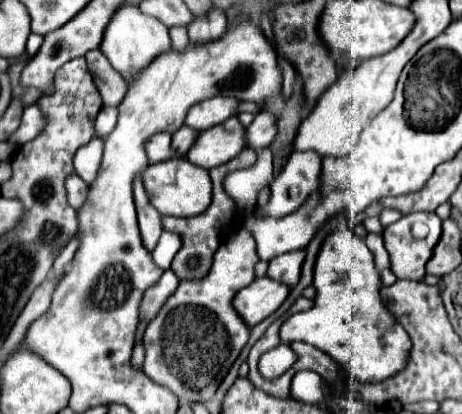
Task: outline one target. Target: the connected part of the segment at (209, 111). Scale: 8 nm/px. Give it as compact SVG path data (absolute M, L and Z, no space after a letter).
M231 97L205 99L205 101L201 101L201 103L197 103L189 109L189 115L185 117L185 125L193 127L197 131L219 125L219 123L223 123L225 119L229 119L233 115L237 103L239 101L231 99Z

